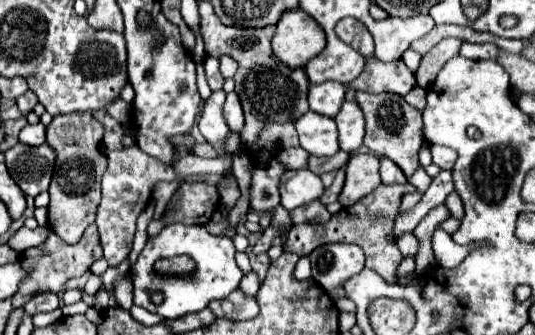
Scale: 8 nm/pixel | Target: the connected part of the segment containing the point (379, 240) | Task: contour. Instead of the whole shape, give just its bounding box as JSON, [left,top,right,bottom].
[283,183,415,283]

